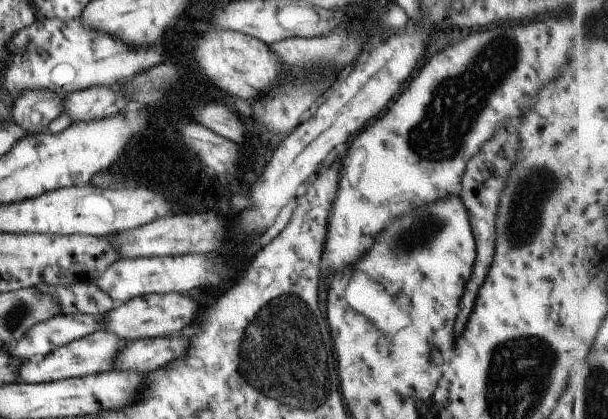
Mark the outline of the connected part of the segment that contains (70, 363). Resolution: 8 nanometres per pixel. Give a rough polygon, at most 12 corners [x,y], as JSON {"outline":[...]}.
{"outline":[[94,331],[23,361],[18,383],[106,372],[125,342]]}

